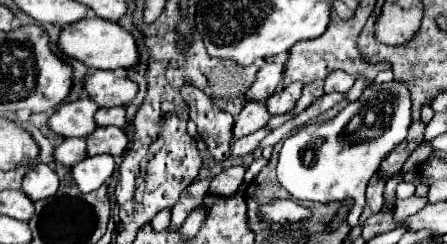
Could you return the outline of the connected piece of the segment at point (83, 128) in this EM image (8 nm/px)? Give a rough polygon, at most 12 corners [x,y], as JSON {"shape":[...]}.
{"shape":[[88,99],[60,105],[48,119],[62,137],[86,137],[96,129],[98,105]]}

